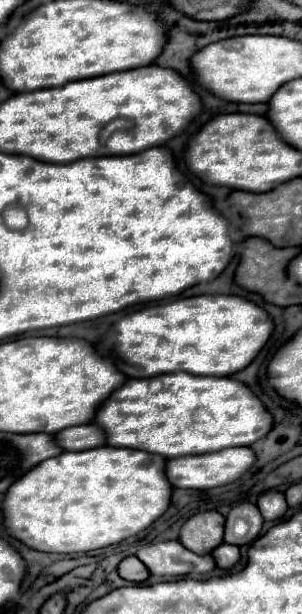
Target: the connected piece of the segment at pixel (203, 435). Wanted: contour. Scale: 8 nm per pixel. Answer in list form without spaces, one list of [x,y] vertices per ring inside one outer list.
[[[185,372],[161,374],[157,378],[141,378],[141,380],[129,378],[125,386],[115,390],[103,402],[93,422],[105,430],[109,446],[137,448],[151,454],[161,454],[163,458],[209,454],[231,446],[251,446],[259,438],[267,436],[273,428],[273,416],[247,384],[231,378],[193,376]]]

